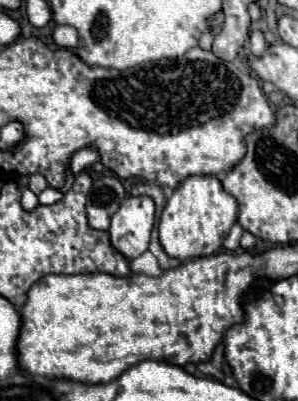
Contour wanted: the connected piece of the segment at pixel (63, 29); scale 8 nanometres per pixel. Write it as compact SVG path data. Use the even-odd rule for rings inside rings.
M61 25L53 29L53 41L59 47L75 47L77 45L77 31L69 25Z

